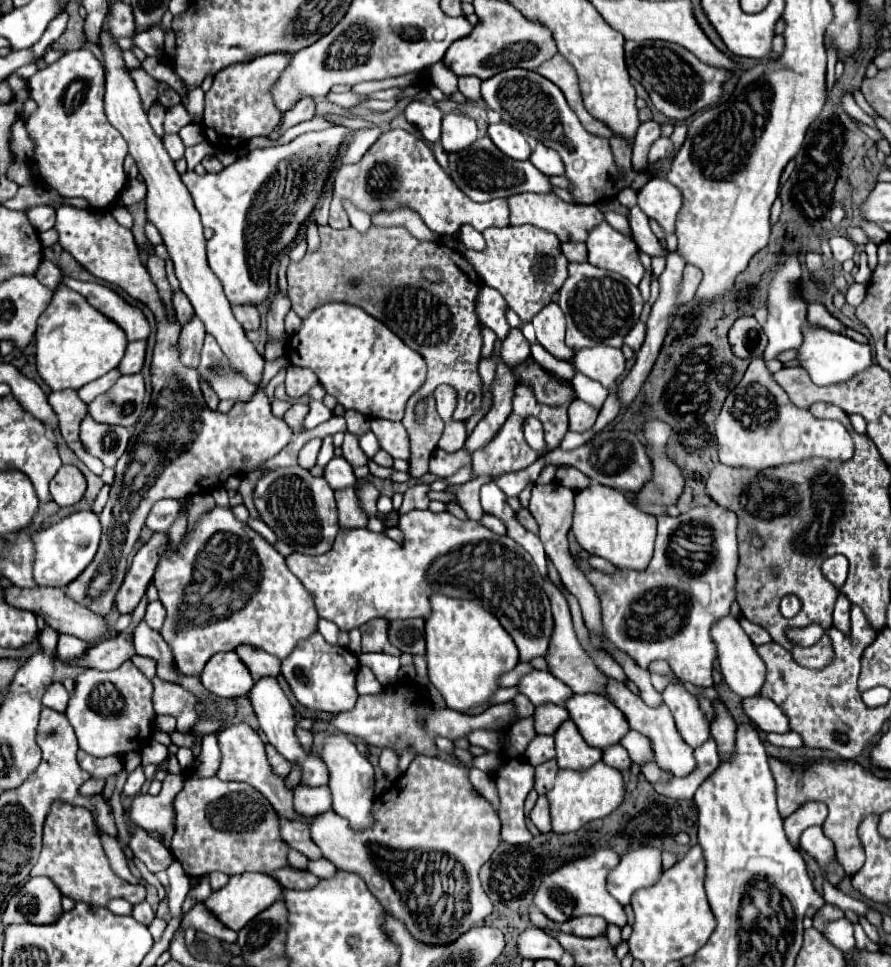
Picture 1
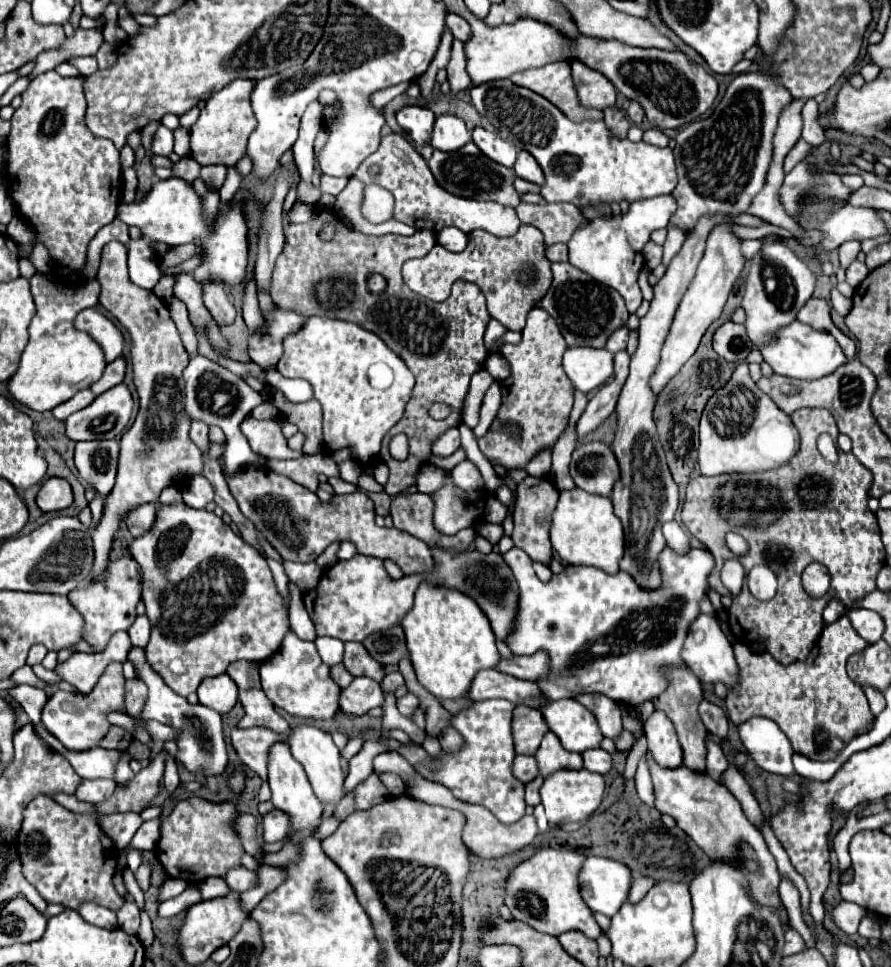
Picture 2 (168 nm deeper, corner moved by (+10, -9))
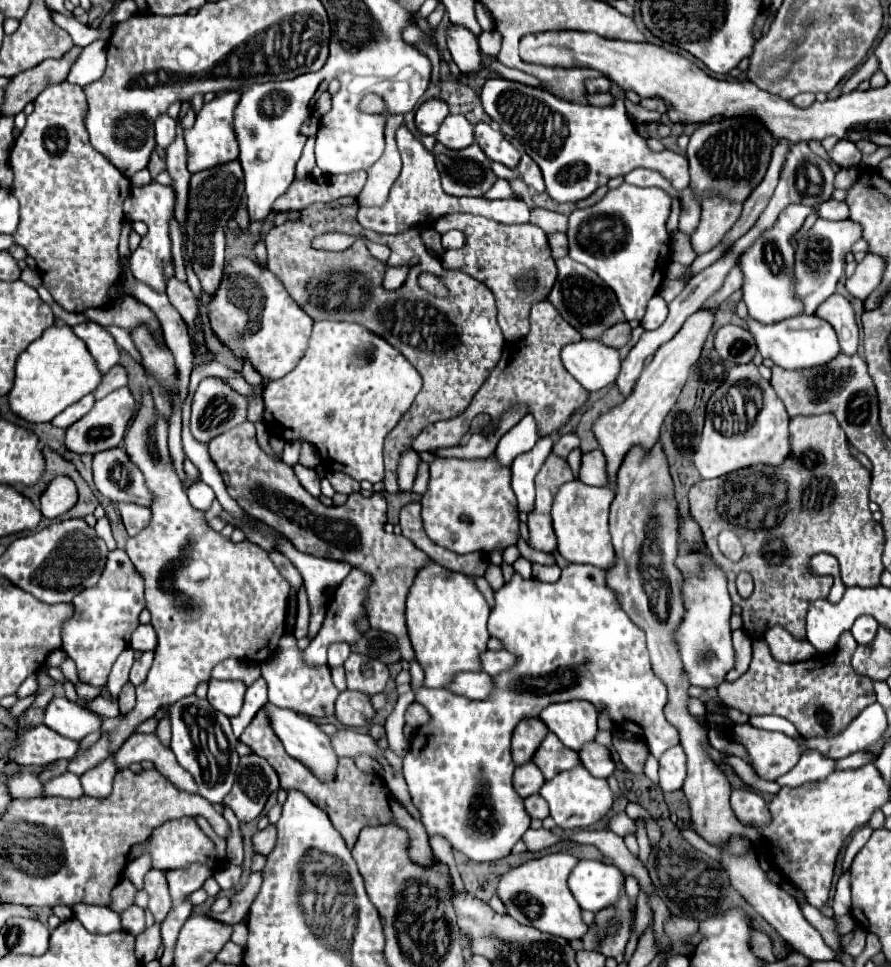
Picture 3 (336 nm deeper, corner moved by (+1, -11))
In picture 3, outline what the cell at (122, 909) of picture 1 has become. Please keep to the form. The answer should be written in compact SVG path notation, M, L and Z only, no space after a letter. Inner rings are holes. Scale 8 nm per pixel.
M74 904L72 906L74 918L88 928L88 932L108 934L120 930L120 918L106 906L92 906L92 904Z

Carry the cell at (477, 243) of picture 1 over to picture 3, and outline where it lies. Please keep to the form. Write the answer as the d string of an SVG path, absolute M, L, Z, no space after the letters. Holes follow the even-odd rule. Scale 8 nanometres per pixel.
M448 230L446 234L442 234L442 246L444 246L444 250L462 248L464 246L464 234L460 230Z

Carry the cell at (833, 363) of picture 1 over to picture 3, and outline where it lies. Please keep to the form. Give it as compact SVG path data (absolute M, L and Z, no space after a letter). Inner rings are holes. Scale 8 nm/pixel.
M794 316L794 318L786 318L782 322L774 322L774 324L760 324L756 320L746 318L748 330L756 340L756 348L762 354L762 358L770 358L776 366L786 368L786 370L798 370L798 368L814 368L818 364L826 364L830 362L838 352L838 338L834 328L818 318L818 316Z

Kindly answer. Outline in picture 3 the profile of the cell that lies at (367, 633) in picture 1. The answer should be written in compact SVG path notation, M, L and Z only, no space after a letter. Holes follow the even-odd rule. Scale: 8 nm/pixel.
M350 654L344 662L348 690L356 690L362 694L380 694L388 682L388 668L378 660L370 660L362 654Z

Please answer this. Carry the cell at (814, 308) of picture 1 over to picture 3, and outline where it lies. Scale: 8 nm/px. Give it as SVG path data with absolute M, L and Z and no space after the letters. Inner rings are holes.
M832 294L826 302L820 304L816 316L828 320L838 334L838 342L844 354L854 354L858 348L858 324L856 314L848 298Z

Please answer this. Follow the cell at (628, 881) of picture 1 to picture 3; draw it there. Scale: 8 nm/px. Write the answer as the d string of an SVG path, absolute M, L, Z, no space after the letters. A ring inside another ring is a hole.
M580 860L568 878L568 888L582 910L600 912L612 906L624 884L622 872L616 866L602 864L600 860Z

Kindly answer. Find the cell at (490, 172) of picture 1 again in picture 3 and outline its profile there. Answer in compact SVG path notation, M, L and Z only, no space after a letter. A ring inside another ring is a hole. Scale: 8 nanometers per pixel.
M436 142L434 158L442 176L442 188L450 196L482 196L498 180L478 144L464 150L450 150Z

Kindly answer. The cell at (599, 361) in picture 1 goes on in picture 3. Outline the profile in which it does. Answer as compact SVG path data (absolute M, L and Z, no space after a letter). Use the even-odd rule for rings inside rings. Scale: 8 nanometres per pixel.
M580 340L562 348L564 368L588 390L596 392L614 384L620 372L618 350L600 340Z

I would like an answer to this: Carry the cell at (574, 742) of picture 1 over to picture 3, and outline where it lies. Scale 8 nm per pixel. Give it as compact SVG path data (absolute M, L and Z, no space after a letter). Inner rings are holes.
M548 732L546 738L542 740L542 744L538 746L532 762L542 770L544 778L550 780L550 778L554 778L554 774L578 766L580 758L574 750L566 748L552 732Z

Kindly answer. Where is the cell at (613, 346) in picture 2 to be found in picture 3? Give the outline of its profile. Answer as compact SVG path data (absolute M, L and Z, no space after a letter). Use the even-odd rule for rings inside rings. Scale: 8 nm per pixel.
M618 322L618 324L614 324L614 328L608 328L600 336L600 342L606 346L612 346L612 348L622 348L630 340L630 332L632 332L632 328L628 322Z

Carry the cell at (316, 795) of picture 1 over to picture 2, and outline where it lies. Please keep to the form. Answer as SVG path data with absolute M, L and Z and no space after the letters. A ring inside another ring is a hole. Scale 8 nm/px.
M271 810L263 816L263 840L265 842L277 842L283 840L289 832L289 814L281 814L281 810Z

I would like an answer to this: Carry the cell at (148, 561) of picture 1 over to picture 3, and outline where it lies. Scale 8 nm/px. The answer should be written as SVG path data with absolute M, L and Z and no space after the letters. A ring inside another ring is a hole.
M112 550L108 554L108 560L106 560L106 566L104 566L100 582L94 588L86 588L78 596L74 596L72 606L74 606L74 614L62 626L62 648L76 662L78 680L80 682L90 684L90 686L104 686L106 678L110 674L112 664L116 662L116 658L120 656L120 652L124 648L128 648L130 634L140 624L138 616L146 608L146 604L144 604L144 580L136 572L136 568L132 566L132 562L128 560L128 556L126 556L124 550Z

